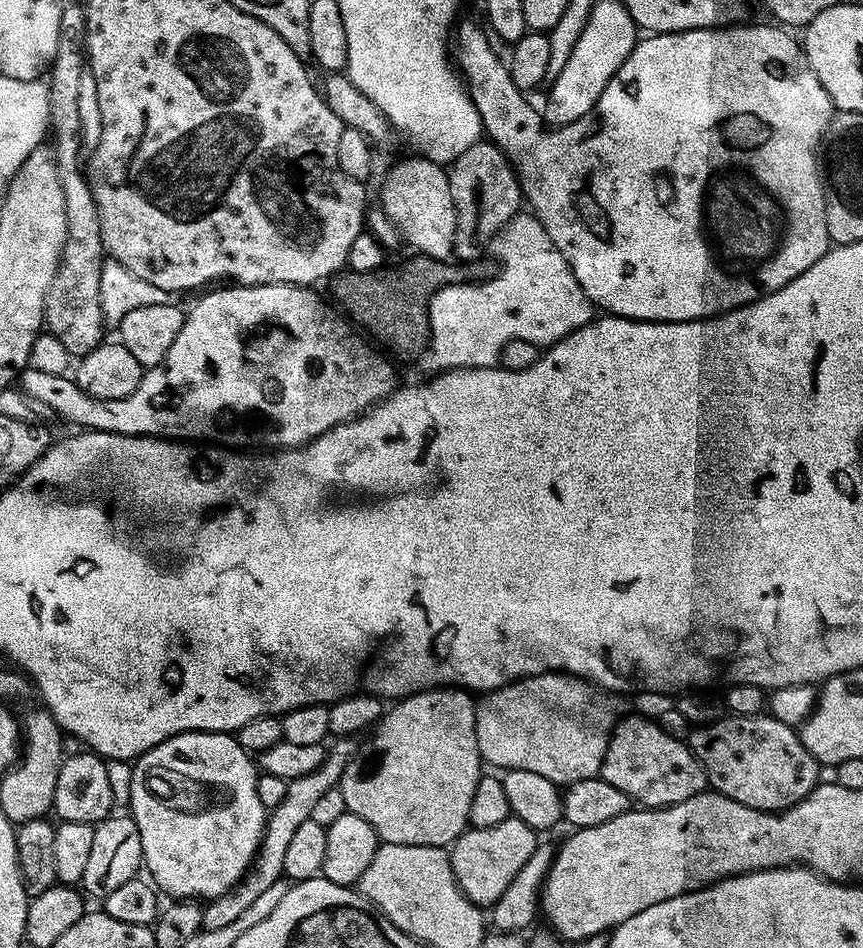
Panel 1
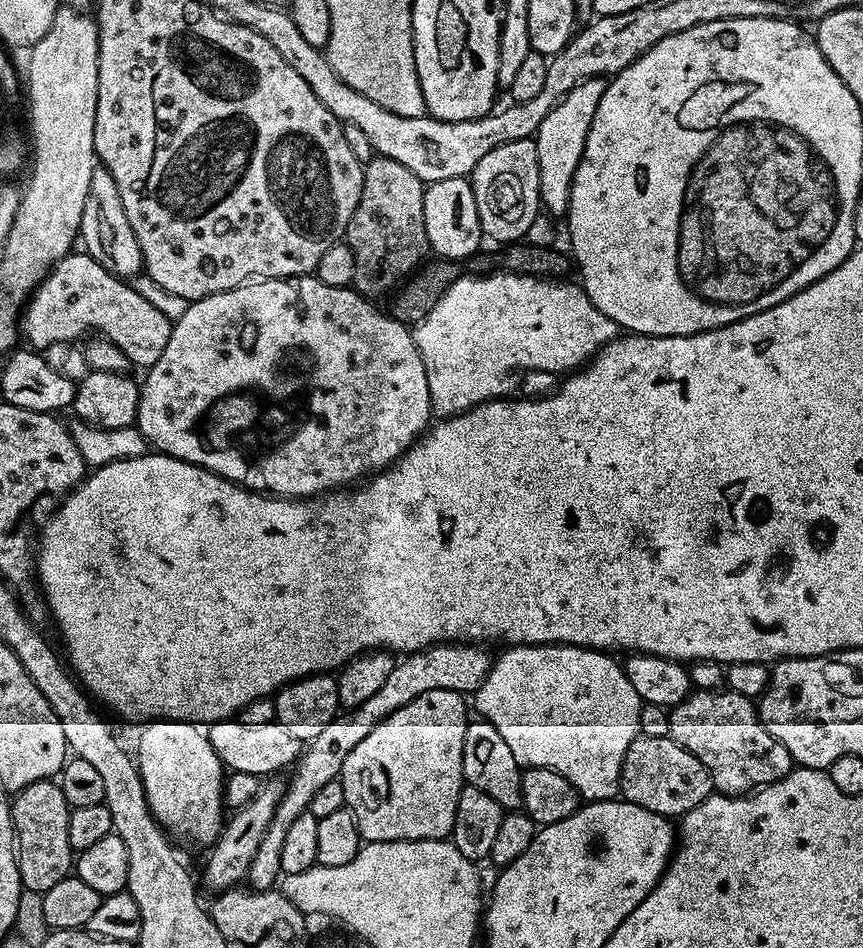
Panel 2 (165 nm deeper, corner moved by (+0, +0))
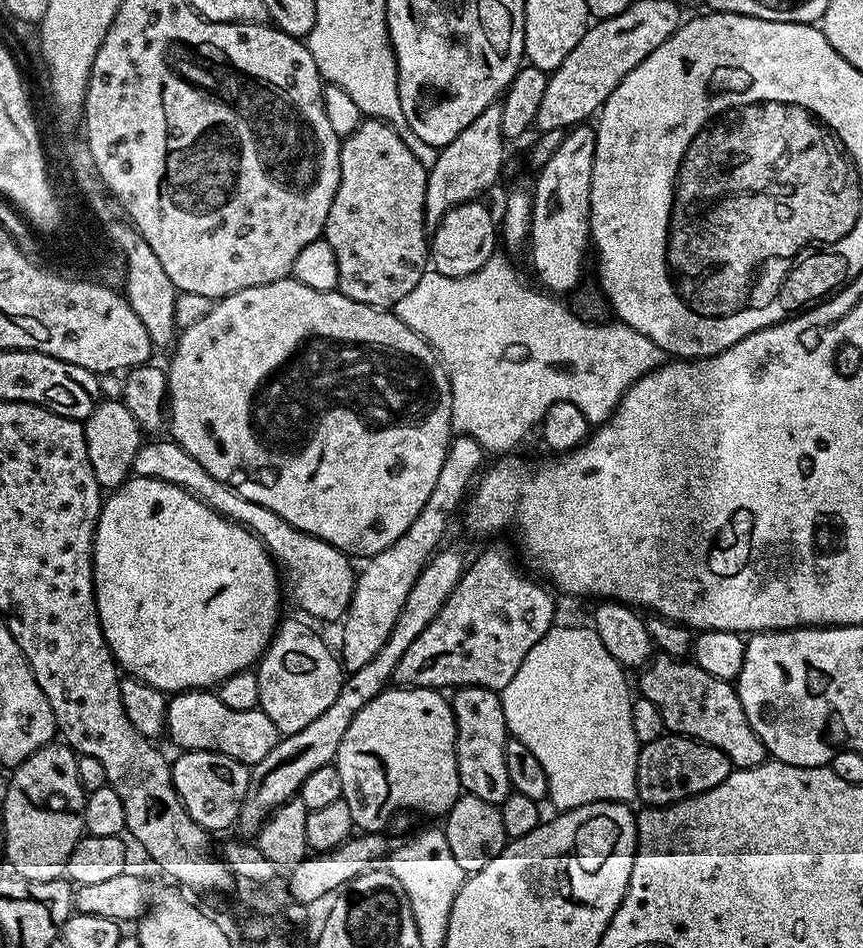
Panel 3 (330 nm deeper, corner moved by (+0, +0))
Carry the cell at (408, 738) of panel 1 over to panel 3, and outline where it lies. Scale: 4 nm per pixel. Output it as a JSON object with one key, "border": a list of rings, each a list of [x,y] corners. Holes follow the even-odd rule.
{"border":[[[389,686],[383,692],[378,693],[350,722],[346,730],[346,738],[342,738],[342,746],[338,746],[338,754],[335,761],[338,774],[342,777],[342,799],[346,806],[350,806],[350,818],[353,825],[361,833],[384,832],[387,829],[388,819],[395,812],[400,812],[403,808],[413,808],[416,812],[429,812],[430,815],[447,814],[454,806],[454,802],[462,795],[460,787],[460,775],[458,774],[458,762],[456,761],[456,719],[452,713],[452,706],[449,697],[443,691],[434,688],[405,688],[403,686]]]}

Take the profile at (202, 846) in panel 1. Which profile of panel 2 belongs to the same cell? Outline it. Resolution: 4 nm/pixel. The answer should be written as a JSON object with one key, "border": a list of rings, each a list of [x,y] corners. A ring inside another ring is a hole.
{"border":[[[153,720],[141,728],[134,759],[153,818],[169,837],[211,846],[226,823],[226,769],[210,746],[207,731],[184,720]]]}

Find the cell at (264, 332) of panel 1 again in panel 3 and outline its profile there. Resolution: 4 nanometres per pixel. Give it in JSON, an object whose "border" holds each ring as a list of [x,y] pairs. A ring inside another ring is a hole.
{"border":[[[279,280],[266,286],[250,286],[250,290],[238,290],[213,303],[206,318],[198,318],[194,326],[183,329],[171,349],[172,361],[166,364],[168,373],[168,398],[166,424],[172,432],[171,439],[186,450],[218,482],[236,489],[242,498],[274,510],[290,526],[308,536],[325,540],[349,557],[367,558],[386,550],[418,518],[426,498],[438,482],[442,462],[448,457],[448,446],[454,439],[452,430],[452,395],[448,375],[439,356],[410,326],[398,319],[395,311],[371,308],[362,302],[354,302],[340,291],[310,290],[302,282]]]}

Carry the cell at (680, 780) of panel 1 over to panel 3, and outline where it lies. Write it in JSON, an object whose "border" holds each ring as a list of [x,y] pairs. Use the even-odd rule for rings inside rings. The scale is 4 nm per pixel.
{"border":[[[665,734],[640,749],[636,771],[636,795],[639,803],[644,803],[648,808],[664,808],[668,804],[695,798],[703,792],[712,792],[718,782],[726,782],[733,770],[730,758],[726,758],[722,750],[691,740],[689,736]]]}

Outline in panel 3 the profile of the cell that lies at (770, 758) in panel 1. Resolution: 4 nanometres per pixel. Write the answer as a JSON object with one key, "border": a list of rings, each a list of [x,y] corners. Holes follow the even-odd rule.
{"border":[[[684,658],[653,659],[639,676],[639,695],[658,706],[669,733],[689,736],[691,740],[722,750],[730,758],[733,769],[753,768],[769,759],[762,738],[754,734],[754,726],[750,726],[750,718],[746,718],[746,710],[742,710],[742,702],[729,681],[706,674],[695,662]]]}

